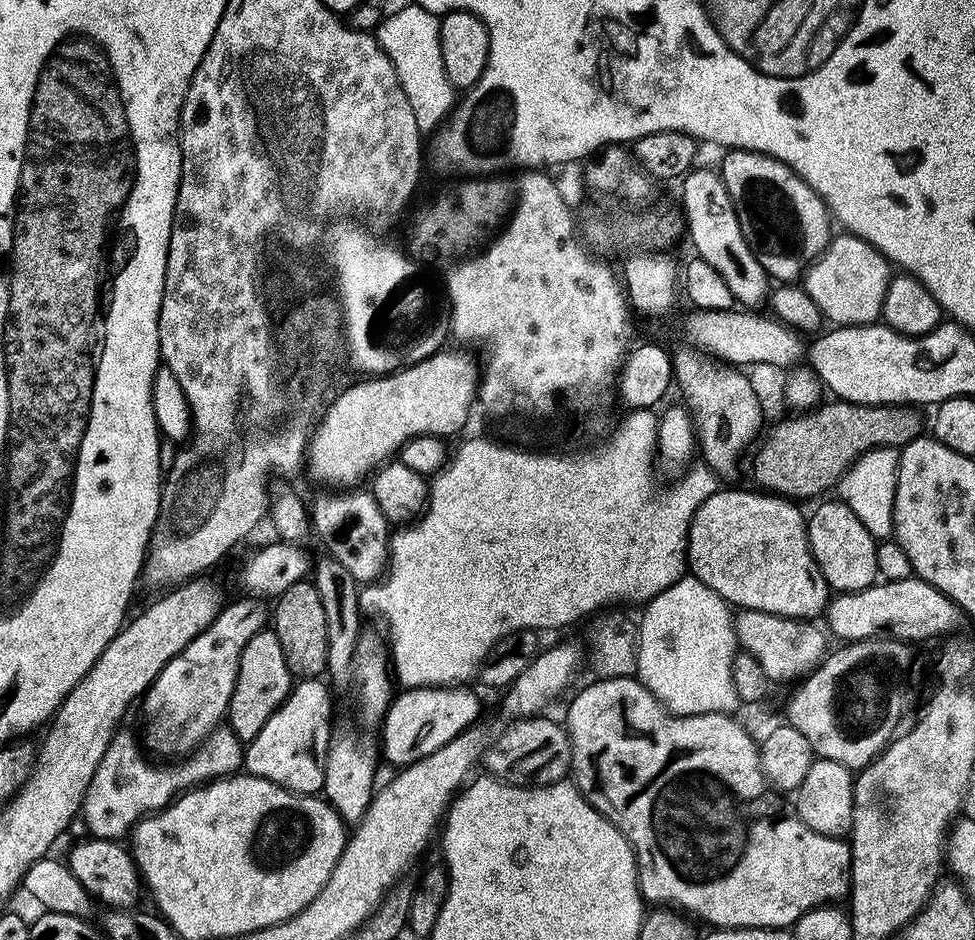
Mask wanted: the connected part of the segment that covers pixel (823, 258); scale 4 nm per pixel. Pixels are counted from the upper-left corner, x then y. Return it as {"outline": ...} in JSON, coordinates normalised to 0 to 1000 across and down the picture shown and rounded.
{"outline":[[[873,249],[854,250],[848,264],[824,290],[823,305],[838,323],[846,341],[857,347],[897,345],[909,317],[911,302],[917,291],[916,282],[894,260]]]}

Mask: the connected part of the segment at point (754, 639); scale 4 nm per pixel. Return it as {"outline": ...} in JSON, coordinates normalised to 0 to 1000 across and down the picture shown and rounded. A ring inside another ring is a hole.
{"outline":[[[764,647],[754,652],[753,663],[758,688],[777,700],[782,713],[786,713],[789,724],[819,724],[828,720],[847,697],[844,674],[836,668],[836,663],[828,660],[811,660],[808,655],[795,655],[789,651]]]}

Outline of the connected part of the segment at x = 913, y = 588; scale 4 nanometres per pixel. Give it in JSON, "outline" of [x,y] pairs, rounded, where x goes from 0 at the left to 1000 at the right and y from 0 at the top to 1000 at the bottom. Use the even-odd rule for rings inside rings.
{"outline":[[[938,612],[929,614],[928,617],[907,617],[885,626],[883,630],[868,630],[852,635],[847,648],[847,661],[853,667],[857,677],[863,677],[863,682],[893,681],[895,679],[914,679],[928,683],[952,681],[955,677],[968,677],[976,666],[976,651],[978,644],[970,632],[966,632],[958,623]]]}

